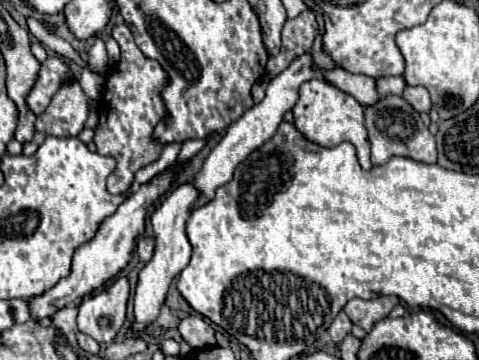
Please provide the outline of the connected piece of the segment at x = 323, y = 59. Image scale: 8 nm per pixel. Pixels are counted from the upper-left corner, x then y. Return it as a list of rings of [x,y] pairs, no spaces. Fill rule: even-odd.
[[[323,30],[319,32],[319,36],[317,36],[315,44],[313,44],[313,60],[317,62],[317,66],[331,70],[331,68],[335,68],[335,62],[333,62],[325,52],[321,52],[321,48],[323,48],[323,44],[321,44],[321,34],[323,34]]]

